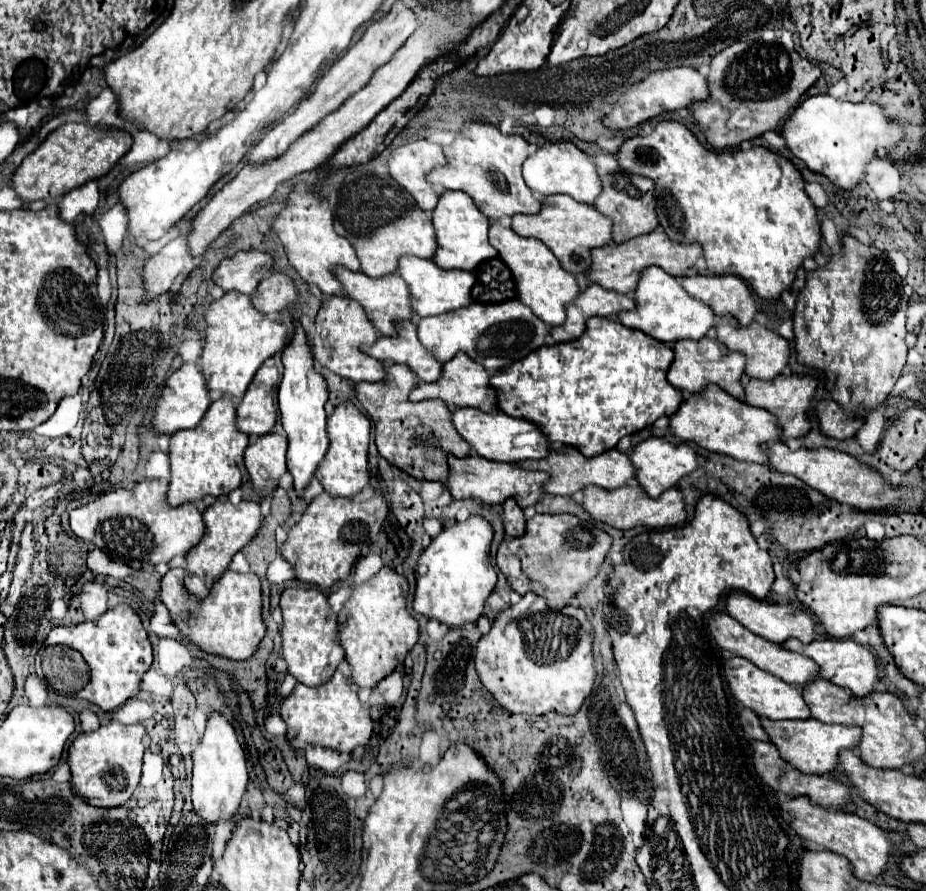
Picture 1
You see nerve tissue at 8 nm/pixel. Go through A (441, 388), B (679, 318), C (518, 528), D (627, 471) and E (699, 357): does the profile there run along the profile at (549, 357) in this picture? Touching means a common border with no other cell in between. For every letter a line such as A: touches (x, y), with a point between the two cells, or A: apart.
A: touches (496, 391)
B: touches (646, 334)
C: apart
D: touches (581, 451)
E: touches (669, 369)

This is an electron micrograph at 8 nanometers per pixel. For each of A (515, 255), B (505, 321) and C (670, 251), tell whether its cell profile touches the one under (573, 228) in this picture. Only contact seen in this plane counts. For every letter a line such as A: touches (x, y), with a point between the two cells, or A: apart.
A: touches (545, 246)
B: apart
C: touches (592, 255)

